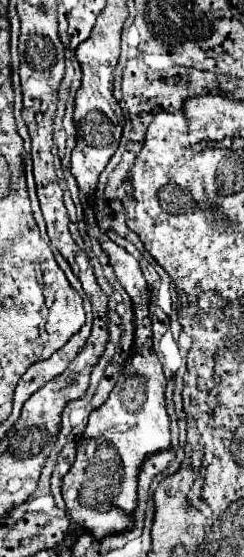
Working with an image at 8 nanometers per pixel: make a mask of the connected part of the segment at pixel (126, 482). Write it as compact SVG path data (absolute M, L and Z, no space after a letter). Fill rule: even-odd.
M107 236L101 240L103 250L113 250L109 262L115 268L115 276L131 296L135 340L131 356L123 362L117 386L111 396L91 412L89 424L77 446L77 458L69 474L63 476L63 500L71 512L71 526L81 532L93 532L97 538L107 534L123 532L133 524L131 514L137 506L137 472L141 458L169 448L169 416L165 410L165 376L161 362L155 354L151 340L149 320L149 292L139 262L121 246L111 242ZM121 254L121 256L117 256Z

